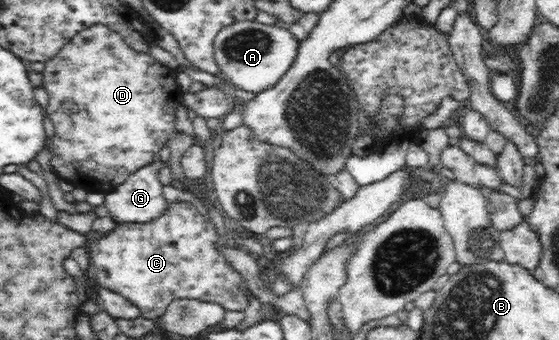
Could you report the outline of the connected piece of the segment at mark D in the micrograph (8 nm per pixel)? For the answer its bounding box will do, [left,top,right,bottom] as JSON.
[41,24,182,193]

